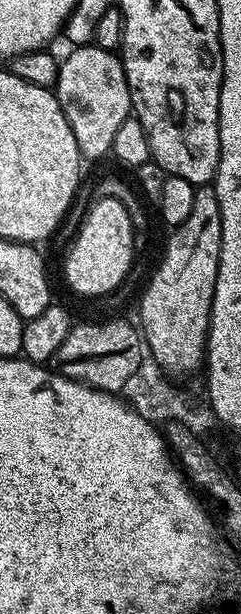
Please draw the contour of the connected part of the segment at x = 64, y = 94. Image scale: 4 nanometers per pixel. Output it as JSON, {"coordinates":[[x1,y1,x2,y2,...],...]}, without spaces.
{"coordinates":[[95,43,75,46,72,51,60,63,54,88,56,99,70,122,81,156,85,160,106,157,112,150,113,137,119,126,132,113,132,98,124,63,115,52,104,50]]}

